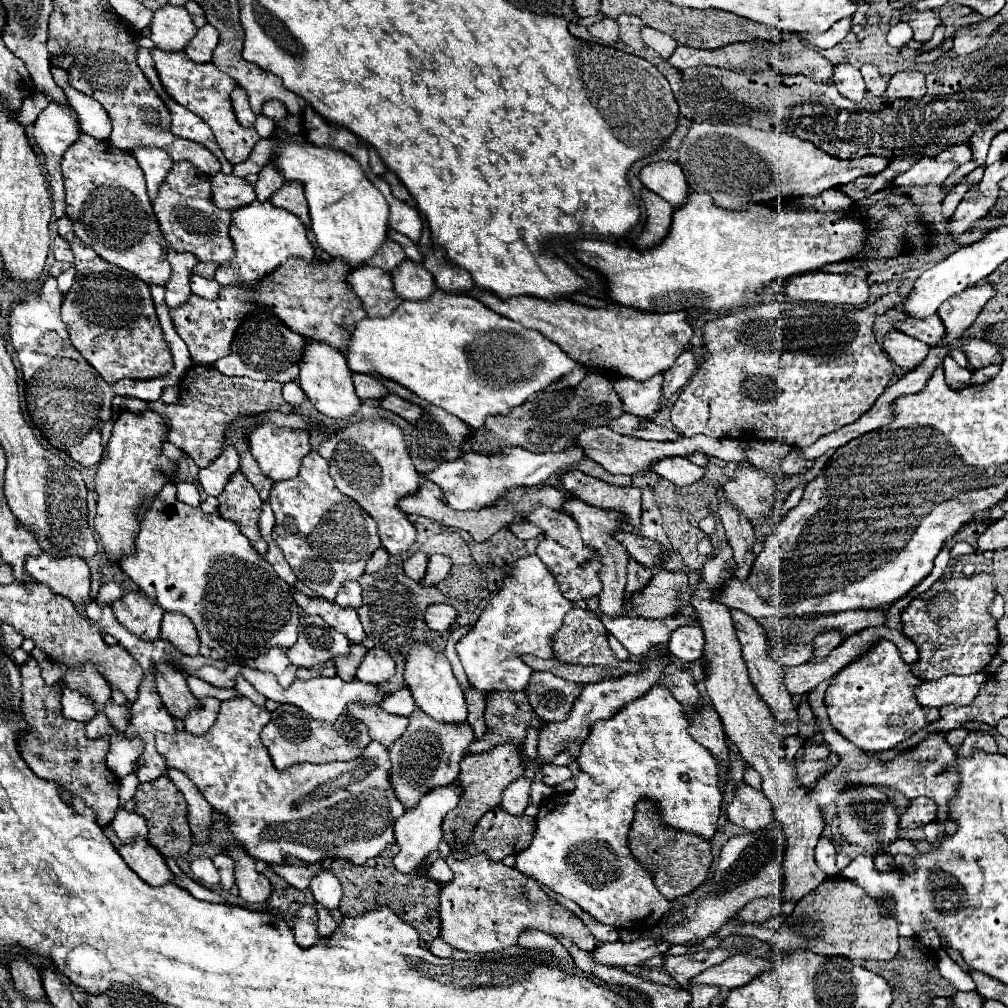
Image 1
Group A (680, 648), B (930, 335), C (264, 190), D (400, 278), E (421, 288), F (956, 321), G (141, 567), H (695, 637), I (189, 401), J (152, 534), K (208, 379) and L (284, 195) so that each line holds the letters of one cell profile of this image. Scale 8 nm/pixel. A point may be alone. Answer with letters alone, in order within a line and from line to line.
A H
B
C
D E
F
G J
I K
L

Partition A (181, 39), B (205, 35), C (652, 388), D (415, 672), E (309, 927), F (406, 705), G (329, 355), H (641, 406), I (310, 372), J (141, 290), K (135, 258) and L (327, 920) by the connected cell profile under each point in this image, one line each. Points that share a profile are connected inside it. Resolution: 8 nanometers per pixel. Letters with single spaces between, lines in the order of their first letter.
A
B
C H
D
E
F
G I
J
K
L

